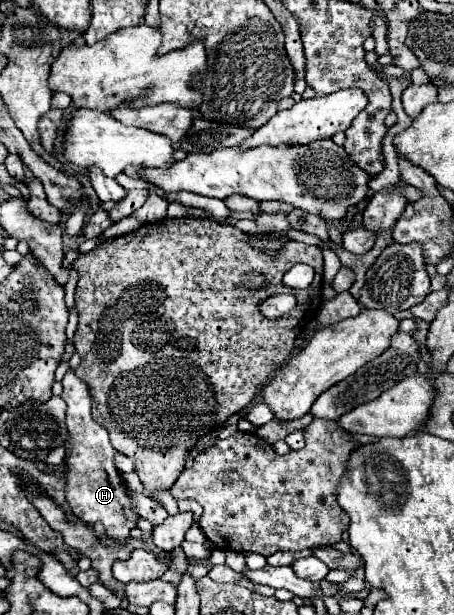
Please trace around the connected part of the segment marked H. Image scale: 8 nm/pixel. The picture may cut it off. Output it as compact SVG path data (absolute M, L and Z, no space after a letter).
M68 370L62 386L62 400L68 404L66 428L70 432L70 452L66 456L64 470L64 476L68 480L66 492L70 498L70 508L84 522L100 522L108 538L112 538L116 544L126 544L130 538L130 530L138 526L140 516L134 510L128 488L114 464L114 456L118 454L118 450L110 444L108 432L92 418L86 382L80 380L74 370Z

